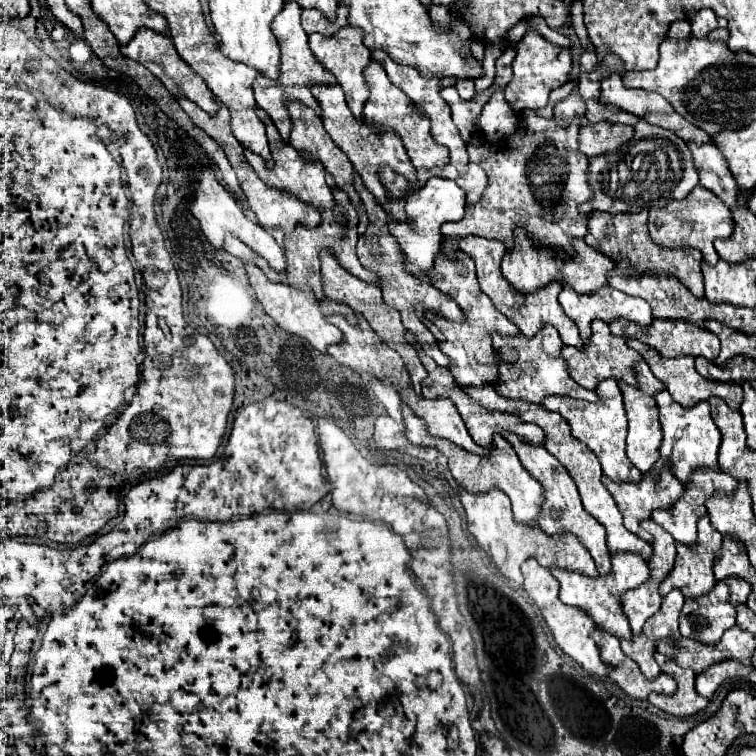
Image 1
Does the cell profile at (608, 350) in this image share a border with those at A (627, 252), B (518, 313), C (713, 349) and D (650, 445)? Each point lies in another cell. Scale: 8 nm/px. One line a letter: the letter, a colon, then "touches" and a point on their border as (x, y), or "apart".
A: apart
B: touches (575, 347)
C: touches (614, 334)
D: touches (635, 374)

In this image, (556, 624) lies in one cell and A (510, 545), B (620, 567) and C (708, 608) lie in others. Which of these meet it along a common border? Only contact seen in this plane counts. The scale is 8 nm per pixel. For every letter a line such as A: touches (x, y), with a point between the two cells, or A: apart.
A: touches (537, 562)
B: touches (568, 604)
C: apart

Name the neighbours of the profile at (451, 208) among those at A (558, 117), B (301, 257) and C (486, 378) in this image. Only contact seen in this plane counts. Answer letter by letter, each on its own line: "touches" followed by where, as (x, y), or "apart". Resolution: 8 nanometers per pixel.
A: touches (452, 221)
B: apart
C: touches (434, 264)

